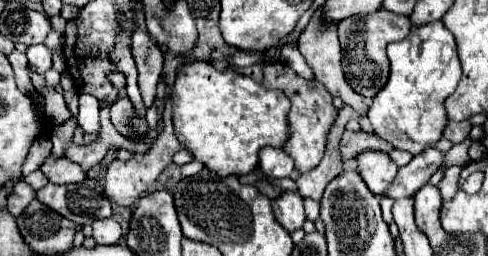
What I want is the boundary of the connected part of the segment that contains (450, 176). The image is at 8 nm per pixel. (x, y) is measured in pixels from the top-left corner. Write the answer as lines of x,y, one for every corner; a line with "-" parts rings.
450,166
444,170
444,178
438,184
442,192
442,200
452,200
454,194
458,192
458,176
462,172
462,166

